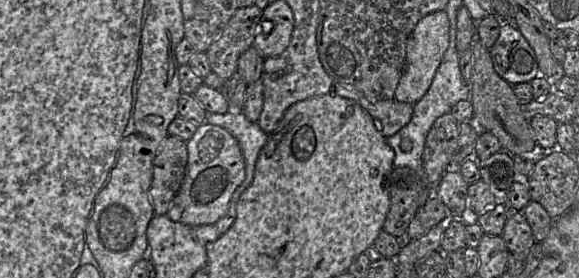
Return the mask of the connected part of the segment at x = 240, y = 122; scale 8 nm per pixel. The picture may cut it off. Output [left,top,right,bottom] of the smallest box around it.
[206,112,269,205]

